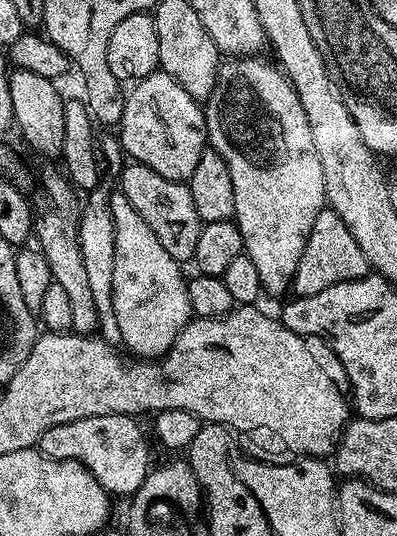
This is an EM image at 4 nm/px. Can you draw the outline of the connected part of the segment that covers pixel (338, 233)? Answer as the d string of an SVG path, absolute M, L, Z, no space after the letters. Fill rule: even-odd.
M322 210L319 218L315 218L315 226L311 226L311 234L307 238L307 246L303 250L303 258L299 258L299 270L293 275L294 297L319 294L319 290L327 290L327 286L335 286L339 282L351 282L370 275L371 269L363 250L359 250L359 242L351 238L351 230L331 210Z

